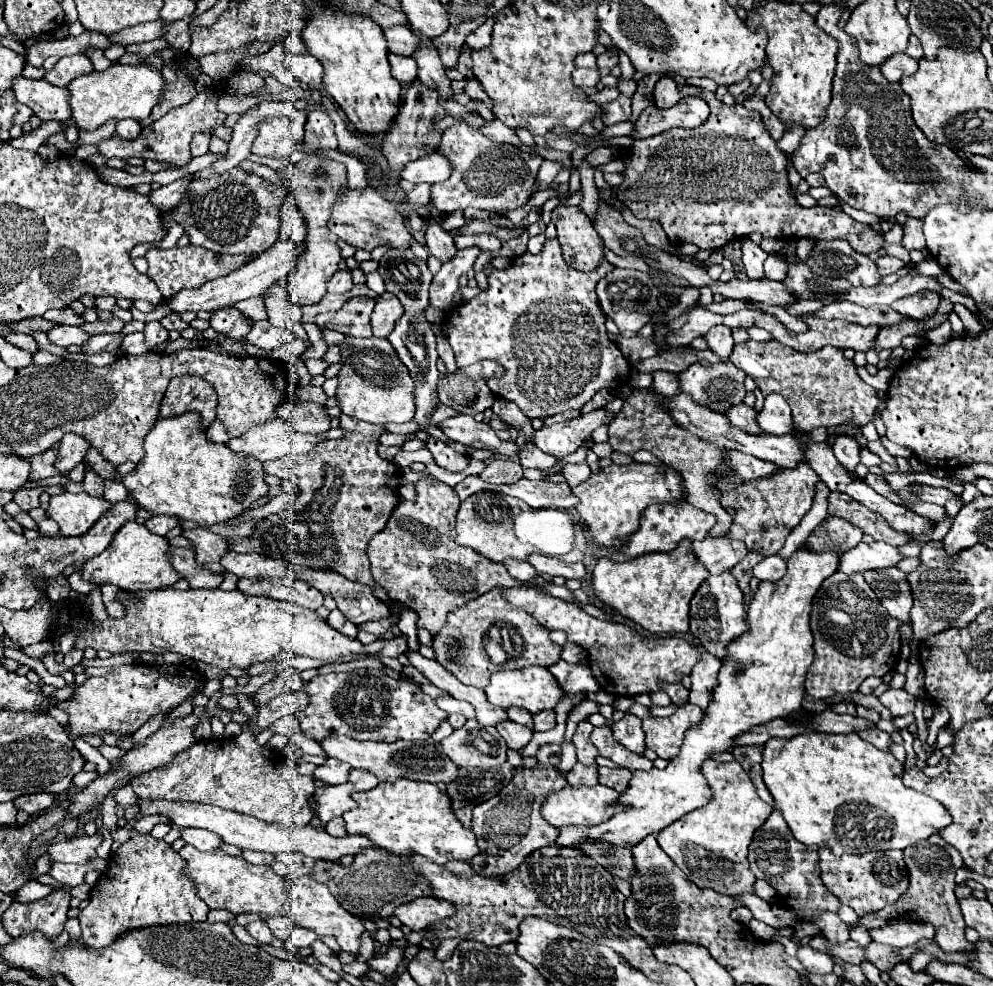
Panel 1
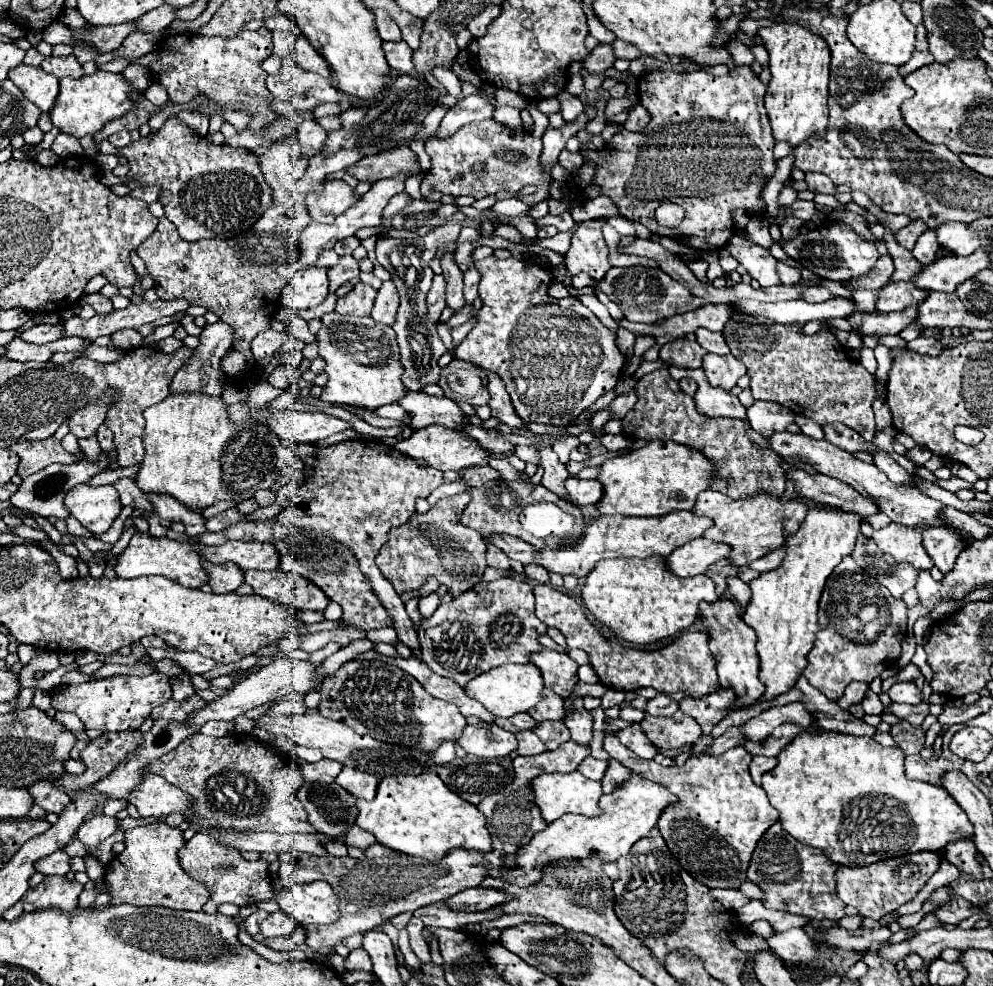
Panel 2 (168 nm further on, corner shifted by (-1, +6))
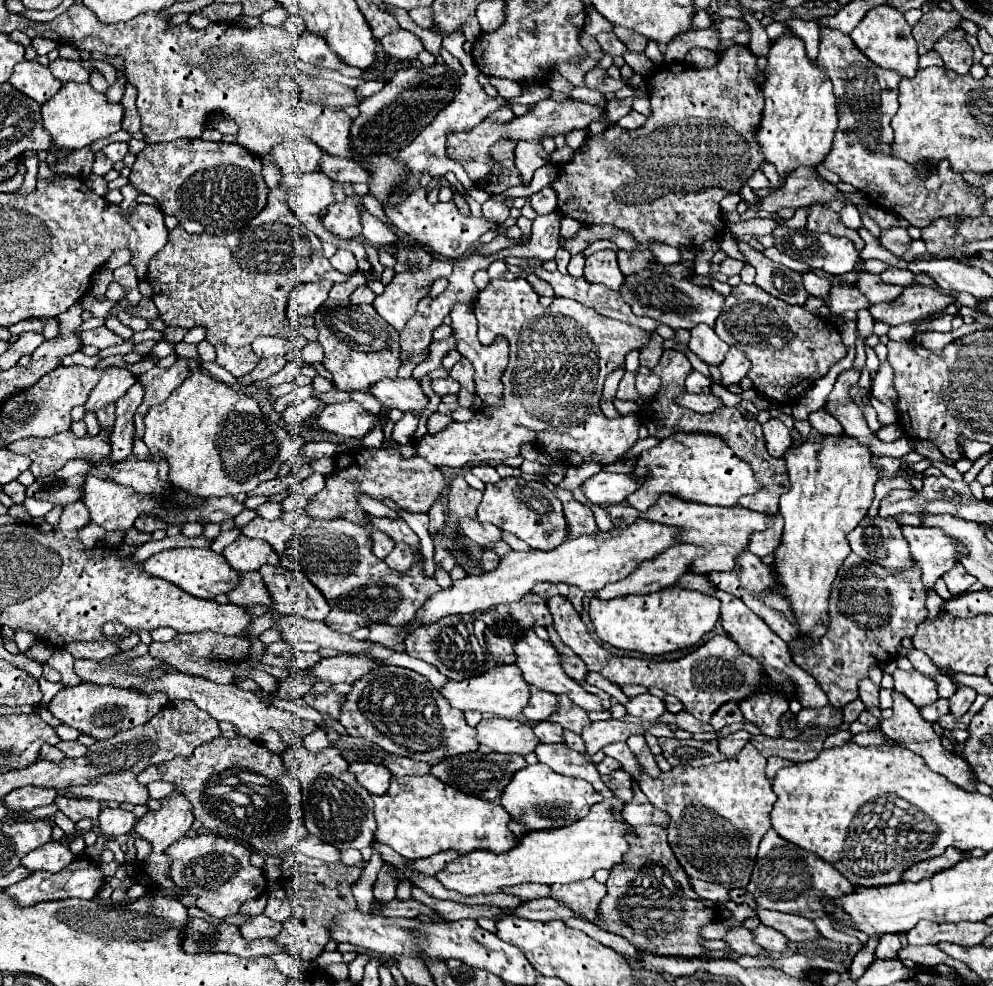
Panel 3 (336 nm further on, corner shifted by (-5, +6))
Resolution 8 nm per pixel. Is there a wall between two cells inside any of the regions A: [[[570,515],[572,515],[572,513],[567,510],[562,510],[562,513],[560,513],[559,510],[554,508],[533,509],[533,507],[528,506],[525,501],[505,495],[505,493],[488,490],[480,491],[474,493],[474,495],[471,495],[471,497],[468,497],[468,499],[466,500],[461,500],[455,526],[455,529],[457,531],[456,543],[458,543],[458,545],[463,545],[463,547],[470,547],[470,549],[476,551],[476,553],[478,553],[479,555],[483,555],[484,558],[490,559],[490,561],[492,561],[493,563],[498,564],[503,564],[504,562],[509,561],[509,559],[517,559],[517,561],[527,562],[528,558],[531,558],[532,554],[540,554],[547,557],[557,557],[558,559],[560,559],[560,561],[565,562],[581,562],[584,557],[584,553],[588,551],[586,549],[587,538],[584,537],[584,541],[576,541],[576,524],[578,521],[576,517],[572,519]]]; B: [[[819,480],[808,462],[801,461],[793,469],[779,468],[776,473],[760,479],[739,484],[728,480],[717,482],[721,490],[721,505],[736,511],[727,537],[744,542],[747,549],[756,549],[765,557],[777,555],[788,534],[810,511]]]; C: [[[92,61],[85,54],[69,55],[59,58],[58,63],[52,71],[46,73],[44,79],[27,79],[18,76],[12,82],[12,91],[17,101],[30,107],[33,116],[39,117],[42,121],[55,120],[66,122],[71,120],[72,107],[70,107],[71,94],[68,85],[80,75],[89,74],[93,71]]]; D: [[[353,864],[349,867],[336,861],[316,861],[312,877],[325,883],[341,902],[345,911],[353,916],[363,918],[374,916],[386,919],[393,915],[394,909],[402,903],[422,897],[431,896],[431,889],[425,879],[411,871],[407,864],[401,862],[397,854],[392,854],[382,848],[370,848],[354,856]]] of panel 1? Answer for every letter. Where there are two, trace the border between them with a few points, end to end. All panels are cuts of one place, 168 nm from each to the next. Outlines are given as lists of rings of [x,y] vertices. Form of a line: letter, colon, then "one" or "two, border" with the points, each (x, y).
A: one
B: one
C: two, border (44, 79), (55, 86), (67, 88)
D: one

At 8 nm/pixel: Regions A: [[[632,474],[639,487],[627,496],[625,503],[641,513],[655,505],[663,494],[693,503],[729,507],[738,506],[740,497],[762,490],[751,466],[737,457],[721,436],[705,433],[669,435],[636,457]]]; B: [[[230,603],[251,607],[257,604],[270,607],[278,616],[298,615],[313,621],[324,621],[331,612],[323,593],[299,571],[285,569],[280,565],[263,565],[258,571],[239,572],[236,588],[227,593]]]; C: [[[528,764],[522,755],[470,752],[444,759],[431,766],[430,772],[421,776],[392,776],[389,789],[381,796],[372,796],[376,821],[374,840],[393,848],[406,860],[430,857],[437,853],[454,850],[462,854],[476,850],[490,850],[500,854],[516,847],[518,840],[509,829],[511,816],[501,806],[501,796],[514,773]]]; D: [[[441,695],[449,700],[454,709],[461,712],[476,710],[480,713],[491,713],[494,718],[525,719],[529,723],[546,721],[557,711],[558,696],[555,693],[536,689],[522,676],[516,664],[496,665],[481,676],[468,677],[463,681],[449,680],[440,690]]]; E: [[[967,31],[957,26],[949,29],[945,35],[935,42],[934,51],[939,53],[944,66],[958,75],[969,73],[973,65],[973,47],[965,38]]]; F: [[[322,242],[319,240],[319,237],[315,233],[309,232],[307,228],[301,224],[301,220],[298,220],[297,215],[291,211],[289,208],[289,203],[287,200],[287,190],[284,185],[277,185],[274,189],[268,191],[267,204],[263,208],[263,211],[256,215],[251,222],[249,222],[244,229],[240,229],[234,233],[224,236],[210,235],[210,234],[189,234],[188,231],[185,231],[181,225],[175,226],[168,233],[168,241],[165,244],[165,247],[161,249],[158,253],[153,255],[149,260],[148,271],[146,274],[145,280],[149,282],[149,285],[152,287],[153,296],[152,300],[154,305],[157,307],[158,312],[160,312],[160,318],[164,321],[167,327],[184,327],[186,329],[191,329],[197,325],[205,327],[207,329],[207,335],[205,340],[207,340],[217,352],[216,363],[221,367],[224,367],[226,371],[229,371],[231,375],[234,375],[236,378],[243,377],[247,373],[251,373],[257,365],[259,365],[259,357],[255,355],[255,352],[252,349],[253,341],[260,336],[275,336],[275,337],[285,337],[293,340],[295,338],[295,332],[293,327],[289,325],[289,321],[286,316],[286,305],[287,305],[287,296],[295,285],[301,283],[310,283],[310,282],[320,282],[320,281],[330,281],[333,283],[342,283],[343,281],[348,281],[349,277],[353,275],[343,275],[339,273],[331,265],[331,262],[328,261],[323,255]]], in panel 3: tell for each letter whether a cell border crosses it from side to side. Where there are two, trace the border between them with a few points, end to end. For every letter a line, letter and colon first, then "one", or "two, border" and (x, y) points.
A: one
B: two, border (258, 570), (264, 587), (268, 591), (271, 601), (270, 606)
C: two, border (429, 772), (443, 782), (463, 792), (499, 804)
D: two, border (532, 686), (529, 689), (528, 702), (521, 711), (522, 716)
E: one
F: one

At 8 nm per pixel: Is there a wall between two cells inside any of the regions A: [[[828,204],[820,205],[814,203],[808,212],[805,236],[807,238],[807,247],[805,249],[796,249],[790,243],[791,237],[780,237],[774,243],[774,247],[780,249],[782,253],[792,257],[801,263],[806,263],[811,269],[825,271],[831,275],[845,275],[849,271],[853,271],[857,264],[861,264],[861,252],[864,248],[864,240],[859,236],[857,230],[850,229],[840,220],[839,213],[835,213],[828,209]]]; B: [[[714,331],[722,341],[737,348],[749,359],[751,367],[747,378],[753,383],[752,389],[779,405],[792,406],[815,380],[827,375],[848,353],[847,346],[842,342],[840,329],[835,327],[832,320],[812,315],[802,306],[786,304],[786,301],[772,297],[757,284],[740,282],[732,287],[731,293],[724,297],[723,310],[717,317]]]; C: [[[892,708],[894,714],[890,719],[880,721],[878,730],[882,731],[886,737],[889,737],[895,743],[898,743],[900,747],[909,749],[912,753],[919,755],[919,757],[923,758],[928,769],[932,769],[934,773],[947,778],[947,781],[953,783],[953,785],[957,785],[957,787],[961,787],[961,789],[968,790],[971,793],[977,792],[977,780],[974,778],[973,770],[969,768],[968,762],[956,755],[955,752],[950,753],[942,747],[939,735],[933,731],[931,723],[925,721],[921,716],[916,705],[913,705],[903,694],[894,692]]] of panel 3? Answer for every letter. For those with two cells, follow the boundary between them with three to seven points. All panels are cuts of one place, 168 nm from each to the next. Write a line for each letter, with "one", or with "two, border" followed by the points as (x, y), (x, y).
A: two, border (807, 232), (828, 231), (836, 236), (844, 236), (849, 238), (859, 250)
B: one
C: one

